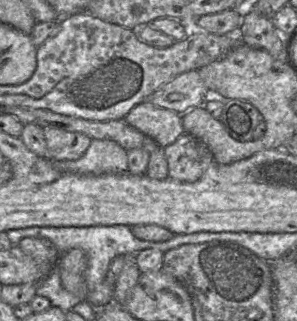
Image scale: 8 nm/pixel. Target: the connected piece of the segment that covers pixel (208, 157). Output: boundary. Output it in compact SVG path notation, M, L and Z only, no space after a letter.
M183 133L174 143L163 148L163 152L168 164L168 177L183 183L198 181L214 161L208 147L188 133Z

